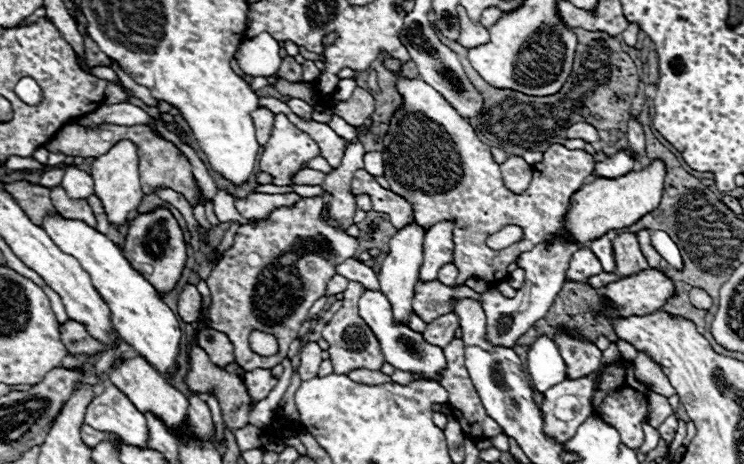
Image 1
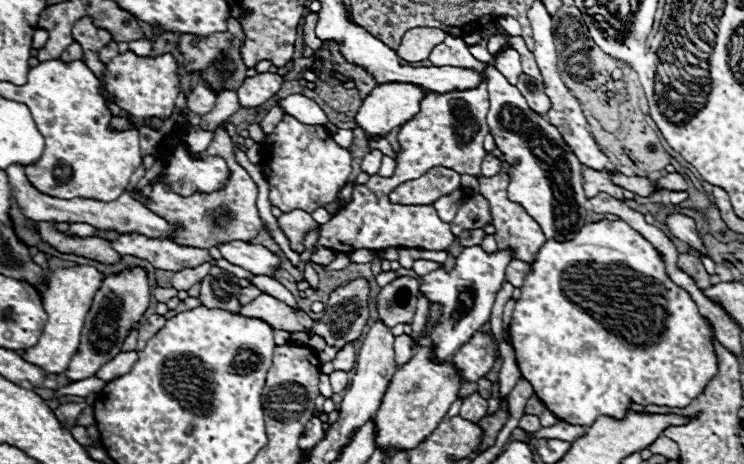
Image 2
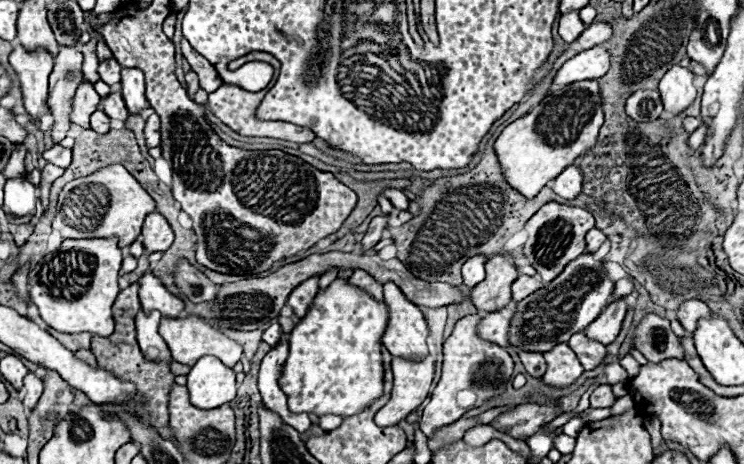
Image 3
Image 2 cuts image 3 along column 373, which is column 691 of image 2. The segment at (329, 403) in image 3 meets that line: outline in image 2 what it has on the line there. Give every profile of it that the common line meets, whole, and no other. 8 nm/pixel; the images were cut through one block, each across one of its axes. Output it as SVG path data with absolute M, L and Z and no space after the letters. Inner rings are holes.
M600 220L590 222L582 226L582 230L568 242L554 242L546 240L534 262L530 264L530 272L524 278L522 294L516 300L516 308L510 318L510 336L512 336L512 348L516 354L516 364L524 380L528 380L534 388L534 394L542 400L542 404L560 420L568 424L580 424L580 426L592 426L600 416L608 416L614 420L622 420L626 412L632 408L632 404L656 404L656 406L668 406L668 408L686 408L698 394L702 394L702 388L708 386L708 382L718 374L718 358L714 352L714 336L710 322L698 312L694 300L686 290L682 290L678 284L674 284L666 270L664 262L658 256L658 252L652 248L652 244L642 238L634 228L630 228L624 220ZM614 264L624 264L636 274L614 274Z

